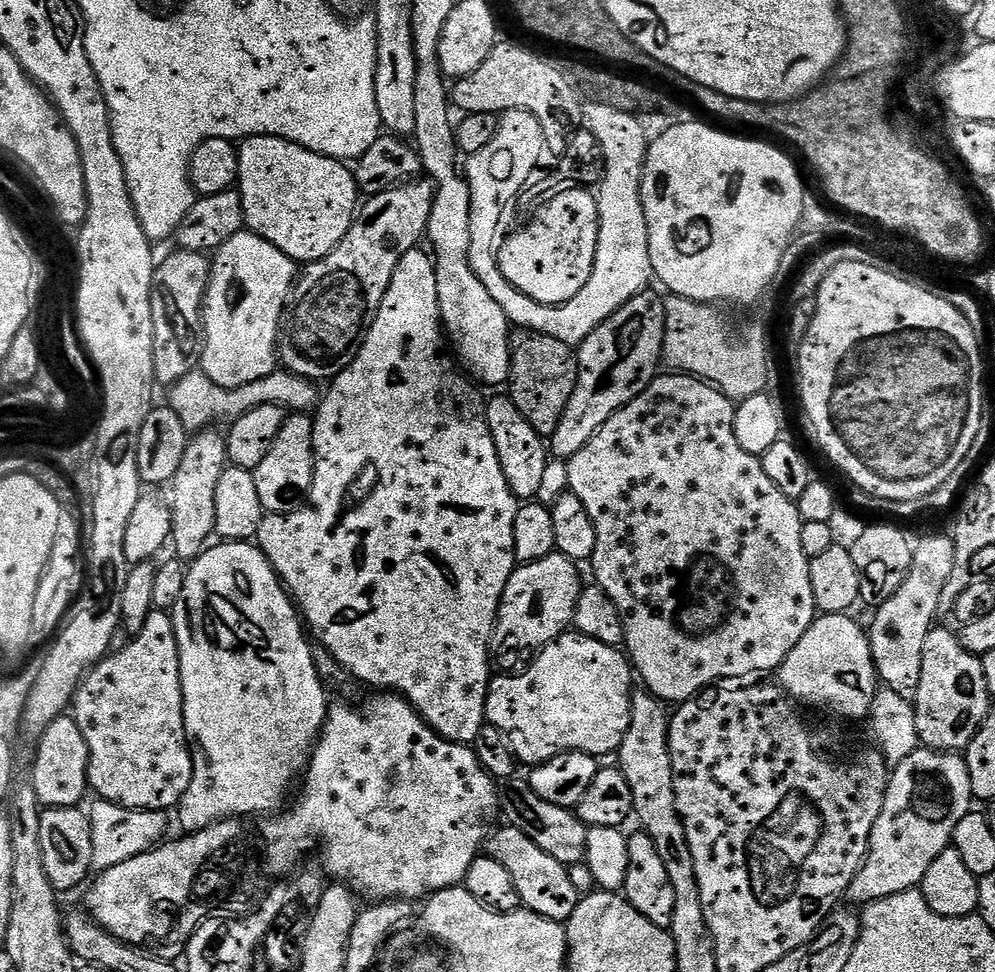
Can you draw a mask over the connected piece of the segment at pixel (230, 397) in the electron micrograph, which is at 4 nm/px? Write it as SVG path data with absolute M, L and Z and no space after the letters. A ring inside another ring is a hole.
M193 368L185 378L179 379L169 389L170 400L168 406L174 410L182 421L183 428L190 434L209 429L216 420L222 418L226 422L237 420L242 414L248 413L258 406L273 404L292 414L304 414L315 409L318 404L317 385L311 380L304 380L287 370L277 370L266 374L266 378L258 378L258 382L247 383L246 386L236 388L222 388L211 382L203 369Z

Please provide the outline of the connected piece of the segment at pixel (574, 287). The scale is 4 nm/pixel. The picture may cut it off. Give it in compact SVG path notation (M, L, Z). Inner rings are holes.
M582 188L555 194L530 224L510 235L497 249L497 265L506 281L536 304L560 307L586 286L597 254L599 201Z

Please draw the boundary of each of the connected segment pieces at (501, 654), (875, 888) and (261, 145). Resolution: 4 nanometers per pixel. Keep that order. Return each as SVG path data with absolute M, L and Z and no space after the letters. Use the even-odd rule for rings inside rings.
M553 554L538 562L521 564L513 572L500 599L496 629L490 641L491 663L495 667L497 664L501 673L511 673L519 660L527 661L534 650L553 644L572 628L574 610L578 606L582 587L580 572L576 568L579 568L577 561Z
M923 746L917 748L914 754L910 754L910 758L906 758L906 762L891 769L888 789L882 802L882 814L878 814L878 822L874 822L868 853L863 866L852 879L846 893L847 899L852 899L853 905L863 906L920 885L926 870L930 870L930 862L934 862L934 858L938 858L938 854L942 854L942 850L951 845L954 826L958 826L958 822L962 822L962 818L966 818L966 814L973 811L973 808L974 797L967 759L951 752L934 752Z
M250 136L239 141L236 179L247 231L258 234L297 262L330 255L356 218L358 189L353 169L289 140Z

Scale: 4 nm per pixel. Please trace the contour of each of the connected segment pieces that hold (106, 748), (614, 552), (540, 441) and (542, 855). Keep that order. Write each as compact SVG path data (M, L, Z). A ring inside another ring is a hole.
M153 610L146 618L146 626L137 636L127 641L125 648L117 647L115 651L96 663L96 667L84 677L78 686L76 697L70 705L70 715L76 721L78 730L82 730L82 738L86 738L88 747L88 787L102 800L108 800L118 807L130 808L136 812L158 811L167 813L168 808L175 809L180 800L190 790L190 778L192 777L192 752L188 749L186 738L186 726L184 725L184 695L182 694L182 678L180 677L180 655L178 654L178 638L174 634L174 622L171 615L166 612Z
M683 374L668 375L672 376L657 375L655 380L648 383L646 390L642 390L642 394L635 396L625 408L620 408L615 412L594 434L594 438L590 438L590 442L586 442L586 446L582 446L582 450L578 450L578 454L574 454L572 459L567 461L566 468L568 468L567 487L580 499L582 506L586 506L586 514L590 514L590 522L594 522L596 545L594 546L590 567L592 567L593 574L596 575L595 583L602 590L606 590L606 594L612 599L614 606L618 606L618 614L624 623L624 644L635 675L639 679L640 676L644 679L643 687L651 692L657 700L661 702L669 702L668 700L683 702L692 699L693 696L705 691L717 682L734 682L737 681L734 679L738 676L752 676L755 672L775 673L779 669L780 663L790 654L790 650L794 650L794 646L798 646L802 634L806 634L806 630L816 619L818 609L814 602L814 589L810 586L809 558L806 554L802 554L802 526L804 521L800 518L797 501L786 498L786 494L782 494L782 490L778 490L778 486L774 486L774 482L770 482L770 477L766 475L766 470L762 466L759 456L750 454L746 450L742 450L742 446L738 446L738 438L734 434L734 426L732 425L736 417L736 404L728 397L723 396L718 388L713 388L706 380L698 380L694 376Z
M501 394L493 400L489 399L484 405L486 422L490 426L490 438L494 438L494 450L498 450L498 462L502 466L502 474L506 476L506 482L517 501L532 502L537 499L538 486L541 485L542 474L550 461L550 452L546 447L545 437L539 436L518 414L518 406L514 406L511 396Z
M500 826L495 832L496 829L487 837L486 855L510 870L510 878L514 878L521 905L547 920L567 922L581 897L580 892L574 890L574 882L570 882L569 865L558 862L558 858L550 858L550 854L534 846L534 842L530 842L530 838L522 834L522 830Z

